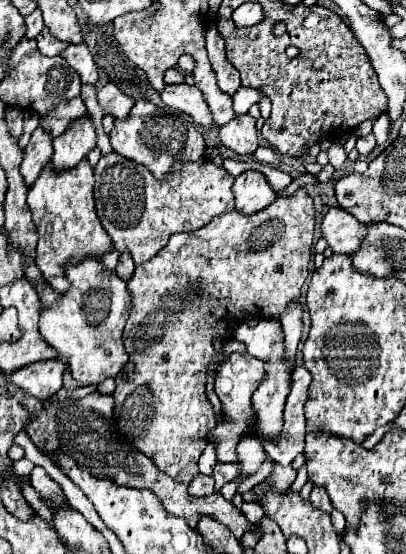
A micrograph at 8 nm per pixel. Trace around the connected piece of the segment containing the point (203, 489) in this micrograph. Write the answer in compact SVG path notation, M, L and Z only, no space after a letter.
M197 474L193 478L193 482L189 484L189 492L193 496L205 496L213 492L213 476L205 476L205 474Z

